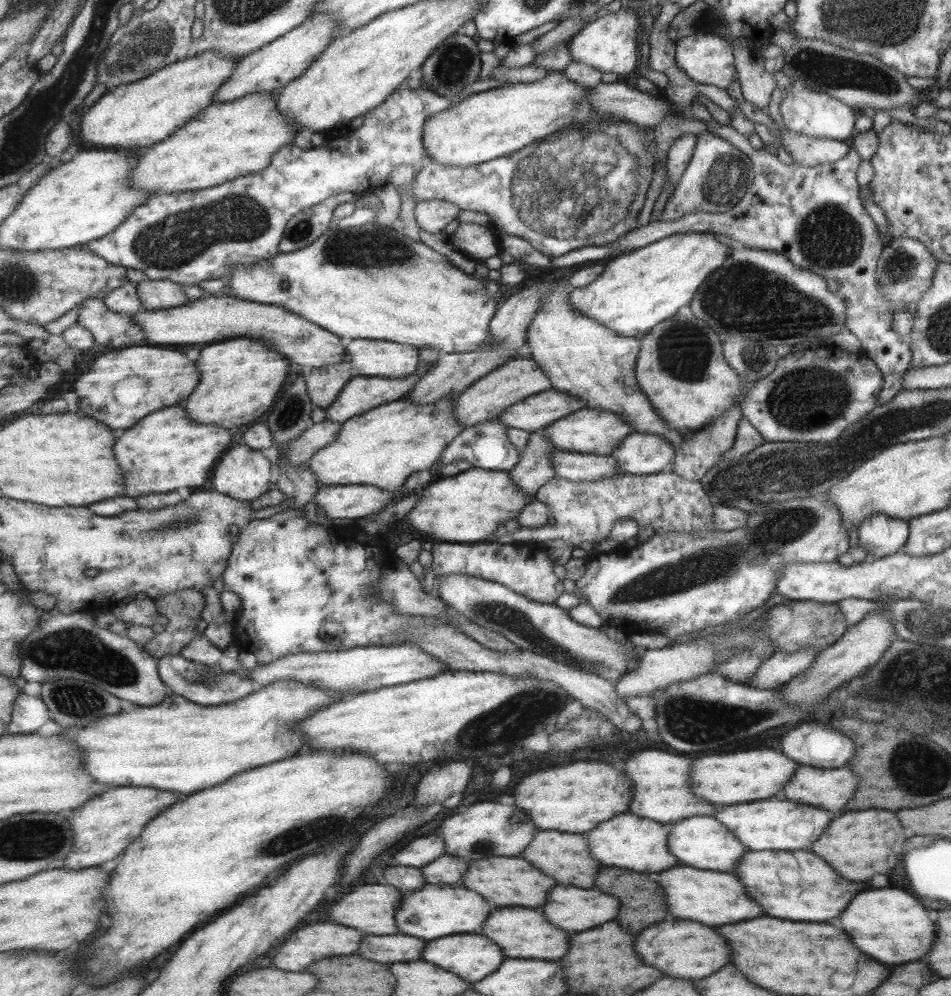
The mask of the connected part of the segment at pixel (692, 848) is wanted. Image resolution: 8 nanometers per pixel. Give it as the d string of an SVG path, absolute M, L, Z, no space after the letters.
M696 815L684 818L672 824L668 833L668 848L676 856L679 864L702 870L718 870L718 872L734 872L736 862L744 856L746 848L738 842L738 838L720 824L715 815Z

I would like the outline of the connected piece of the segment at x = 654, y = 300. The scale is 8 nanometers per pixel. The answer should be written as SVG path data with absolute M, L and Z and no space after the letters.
M682 232L682 234L666 236L648 246L624 253L624 256L618 256L607 264L594 282L585 288L575 288L571 292L572 306L584 312L584 316L612 328L620 336L636 336L636 338L644 336L662 320L680 312L682 306L688 306L708 276L726 261L730 255L730 248L723 239L728 241L716 232Z

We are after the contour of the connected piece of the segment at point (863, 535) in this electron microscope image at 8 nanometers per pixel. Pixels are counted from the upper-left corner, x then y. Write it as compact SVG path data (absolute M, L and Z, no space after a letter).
M871 514L857 529L859 546L872 559L888 557L901 551L910 532L908 521L884 514Z

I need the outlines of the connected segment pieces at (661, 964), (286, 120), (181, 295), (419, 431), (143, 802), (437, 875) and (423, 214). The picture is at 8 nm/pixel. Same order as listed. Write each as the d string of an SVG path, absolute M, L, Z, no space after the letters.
M690 920L660 921L646 927L636 935L636 952L640 952L640 960L644 964L658 968L664 974L678 978L704 978L730 962L728 944L724 938L704 924L696 924Z
M273 91L246 95L240 100L232 100L226 104L215 102L176 134L170 135L157 146L141 152L141 159L138 159L136 169L130 177L130 186L154 193L202 191L205 188L226 184L244 175L265 171L272 166L276 154L282 148L288 147L292 139L302 131L300 126L296 126L290 120L290 116L284 116L280 112L278 101L280 101L280 94Z
M148 279L138 284L140 295L146 310L164 310L176 306L184 306L191 301L188 293L179 283L172 279Z
M460 393L454 396L446 396L438 400L436 404L416 404L406 396L402 400L384 404L367 412L355 416L344 423L338 439L330 446L322 449L310 464L318 480L327 486L369 485L389 492L396 492L398 488L407 484L415 472L432 469L442 460L444 451L464 432L464 424L456 418Z
M122 786L98 796L90 804L84 804L80 810L74 812L74 818L70 818L76 830L76 852L68 855L64 868L84 870L84 868L100 866L106 860L116 860L132 846L132 843L140 839L148 823L180 800L182 796L174 794L172 790L166 792L160 788Z
M446 853L440 857L440 860L425 866L424 874L426 874L426 880L432 884L456 884L466 876L468 868L470 864L464 858Z
M443 200L420 201L416 206L419 226L434 234L446 230L449 224L458 220L460 214L462 214L460 205Z

